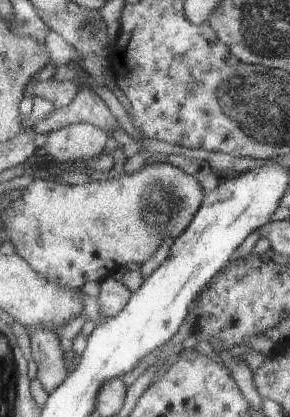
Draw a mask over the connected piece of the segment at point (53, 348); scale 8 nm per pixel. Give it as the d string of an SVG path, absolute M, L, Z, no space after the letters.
M38 326L28 330L33 342L33 360L39 365L38 379L48 393L52 394L71 374L66 352L55 330L50 330L48 326Z

